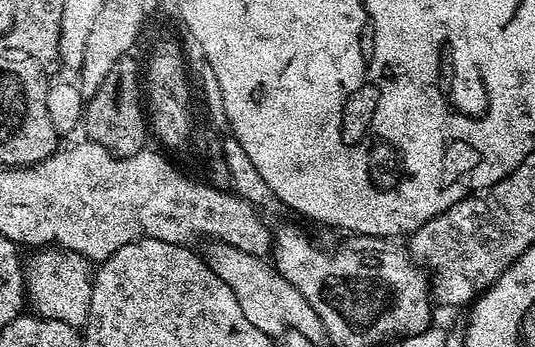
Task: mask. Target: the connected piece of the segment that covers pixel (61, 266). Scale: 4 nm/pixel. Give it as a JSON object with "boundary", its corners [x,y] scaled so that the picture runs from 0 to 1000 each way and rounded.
{"boundary":[[[105,709],[73,718],[62,732],[67,735],[58,744],[54,767],[50,761],[45,790],[49,847],[65,888],[62,896],[80,919],[105,919],[140,945],[155,942],[168,899],[174,824],[166,752],[151,732]]]}

